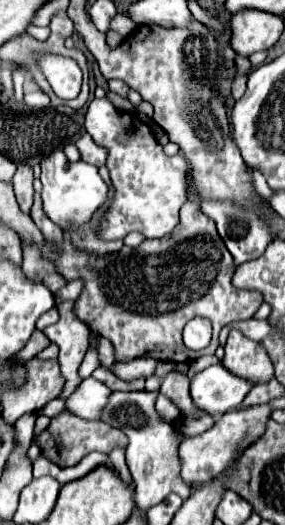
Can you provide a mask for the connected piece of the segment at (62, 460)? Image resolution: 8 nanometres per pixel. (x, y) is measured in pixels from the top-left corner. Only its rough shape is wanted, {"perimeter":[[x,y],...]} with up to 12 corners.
{"perimeter":[[69,410],[37,438],[41,454],[75,466],[89,452],[125,448],[127,436]]}

